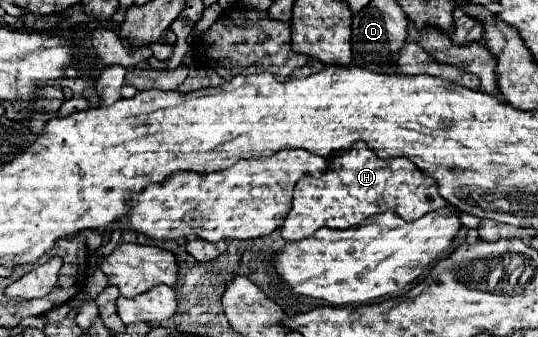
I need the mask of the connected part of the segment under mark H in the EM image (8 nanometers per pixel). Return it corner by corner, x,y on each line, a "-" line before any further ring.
357,141
351,149
331,157
327,171
319,177
303,175
299,179
293,193
293,207
285,217
281,235
287,241
301,241
321,227
349,229
359,225
363,219
389,209
405,221
413,221
445,205
449,203
439,195
435,179
423,175
415,163
405,157
381,159
367,147
367,143

